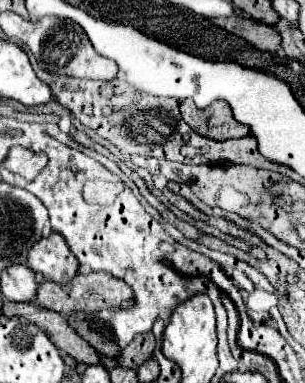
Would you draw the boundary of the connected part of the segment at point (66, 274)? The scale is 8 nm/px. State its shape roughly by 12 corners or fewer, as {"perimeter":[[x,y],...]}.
{"perimeter":[[59,233],[29,251],[35,273],[69,283],[79,269]]}

